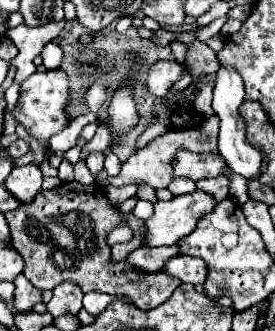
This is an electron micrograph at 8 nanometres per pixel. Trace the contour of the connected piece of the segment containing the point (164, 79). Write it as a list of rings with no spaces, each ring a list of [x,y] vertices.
[[[155,62],[149,68],[145,88],[155,98],[165,98],[165,94],[181,78],[181,74],[183,74],[183,66],[179,62]]]

